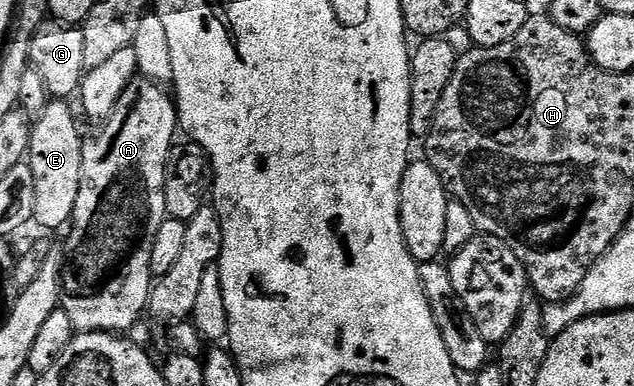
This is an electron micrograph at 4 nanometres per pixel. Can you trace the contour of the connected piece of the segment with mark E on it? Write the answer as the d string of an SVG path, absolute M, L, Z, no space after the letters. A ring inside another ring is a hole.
M54 99L33 122L30 131L28 164L36 187L34 221L46 229L69 226L74 216L76 195L80 195L82 178L82 142L84 134L78 130L78 121L70 110L71 102Z

